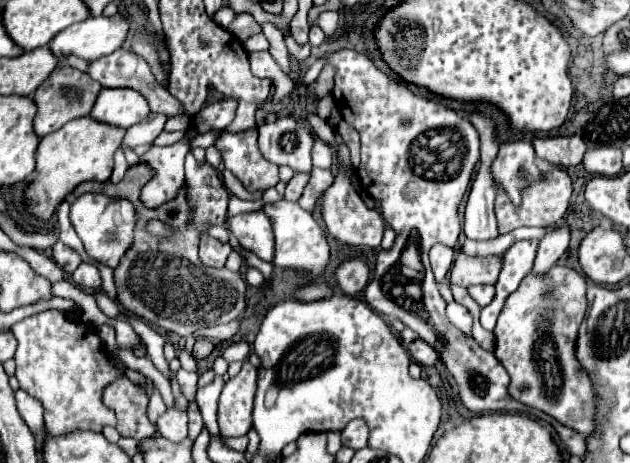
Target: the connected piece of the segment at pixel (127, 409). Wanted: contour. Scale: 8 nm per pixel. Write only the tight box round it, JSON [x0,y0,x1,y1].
[105,376,155,438]

